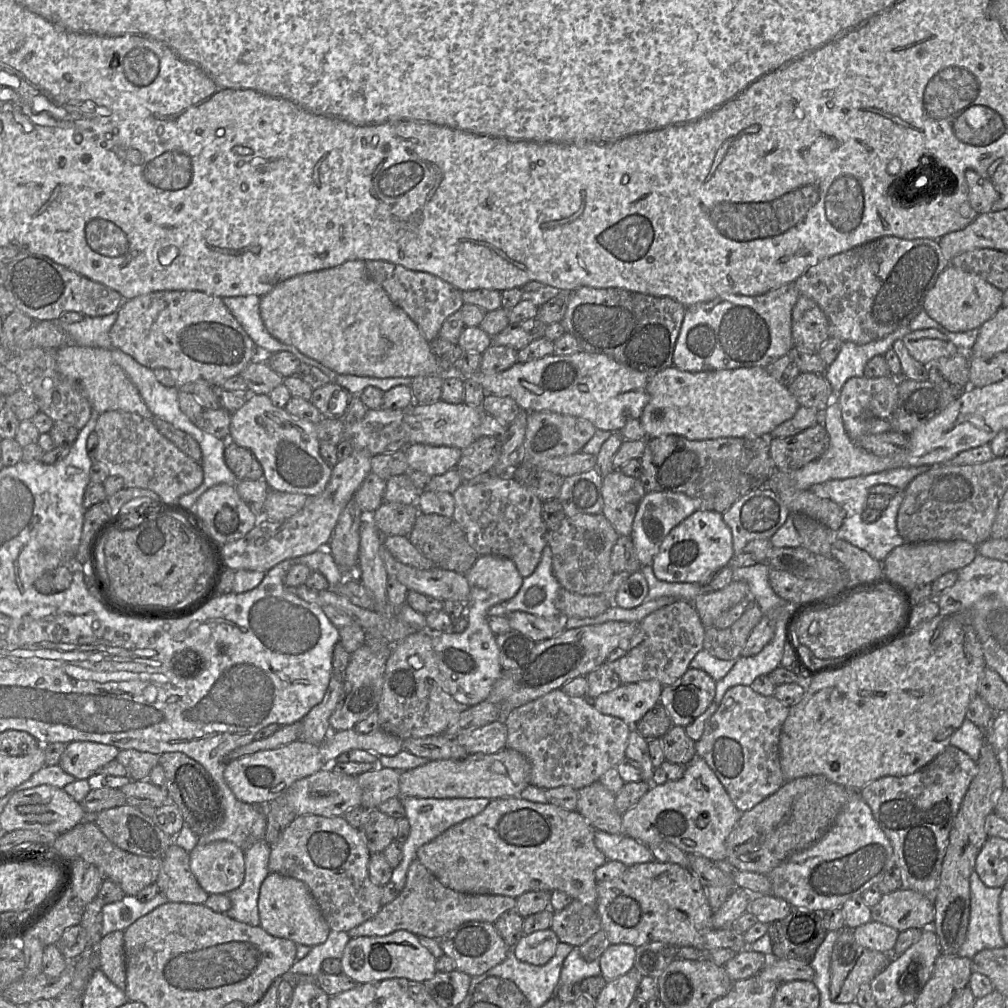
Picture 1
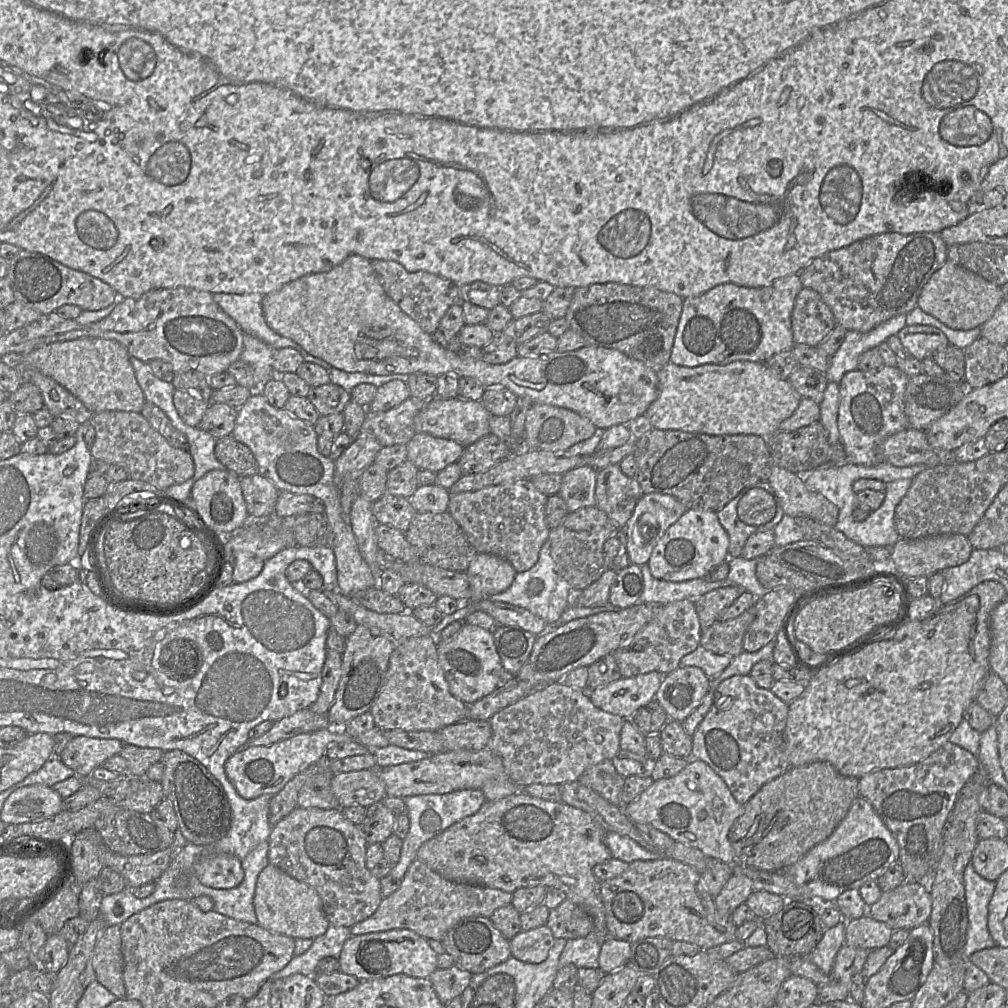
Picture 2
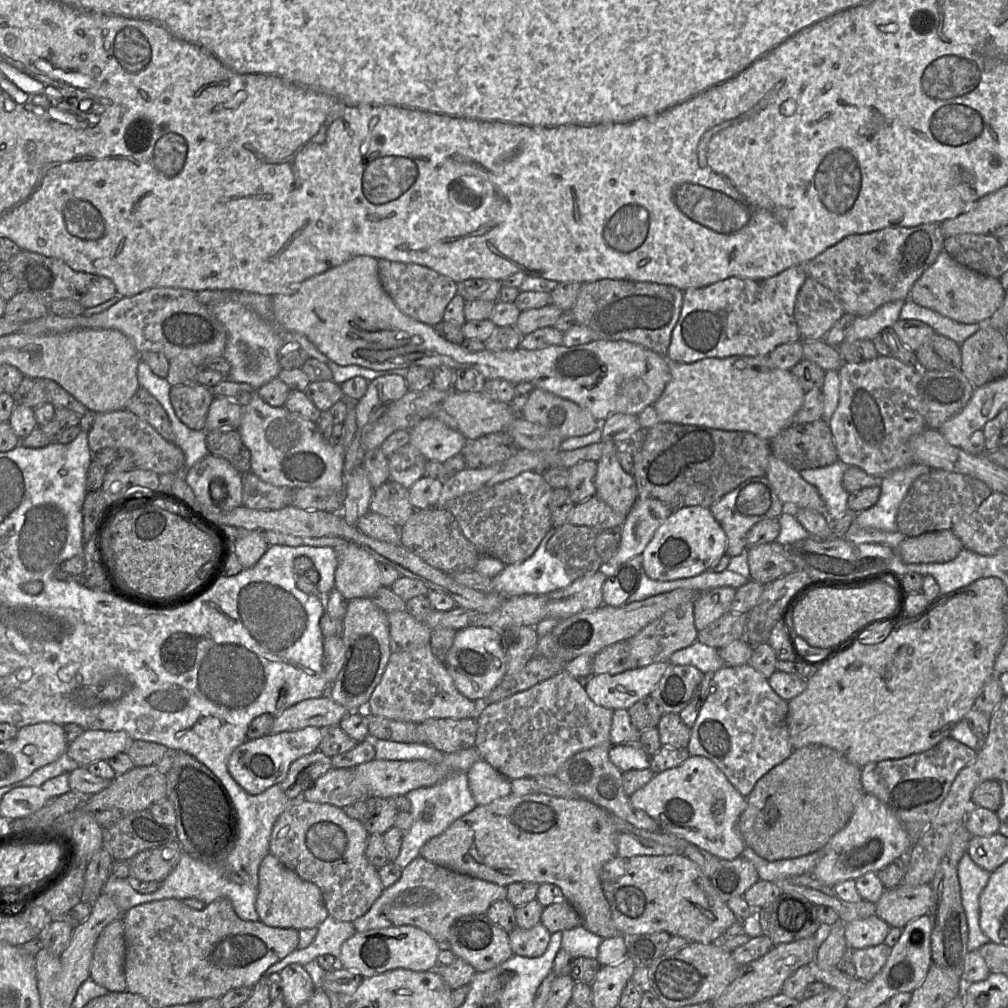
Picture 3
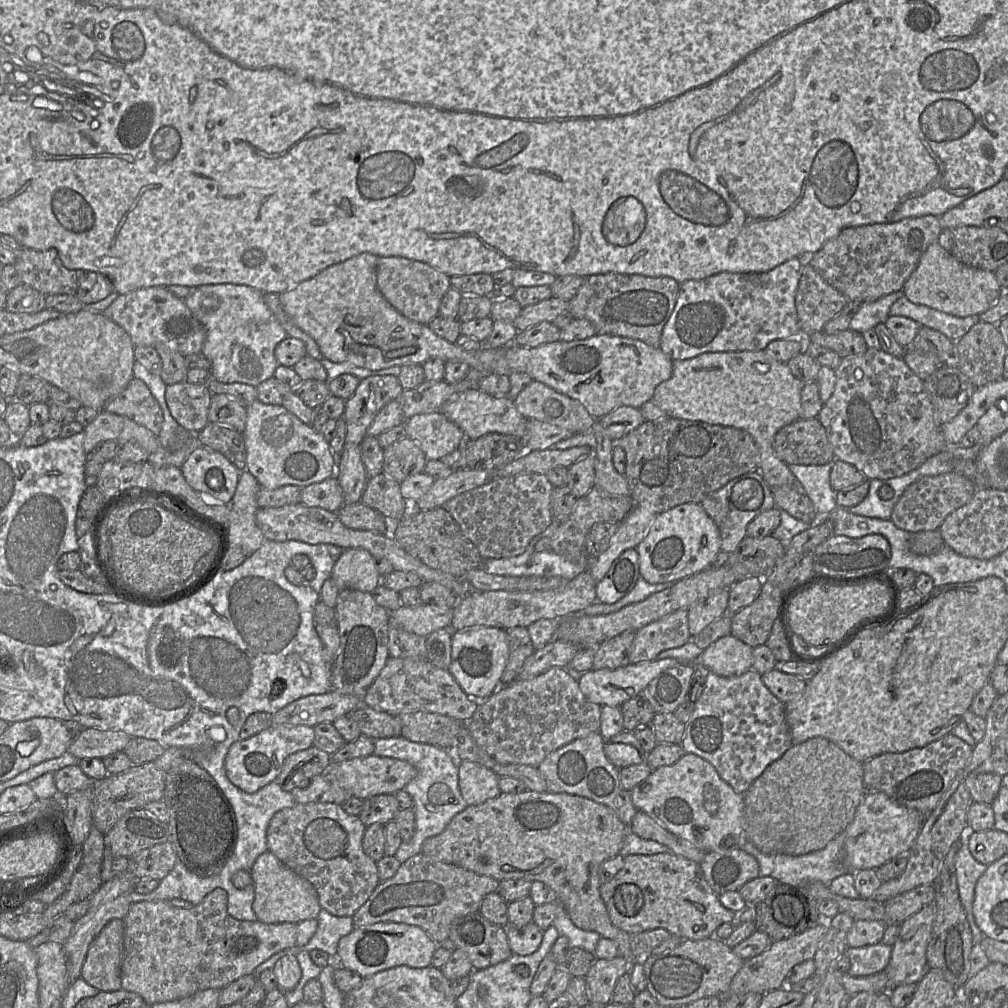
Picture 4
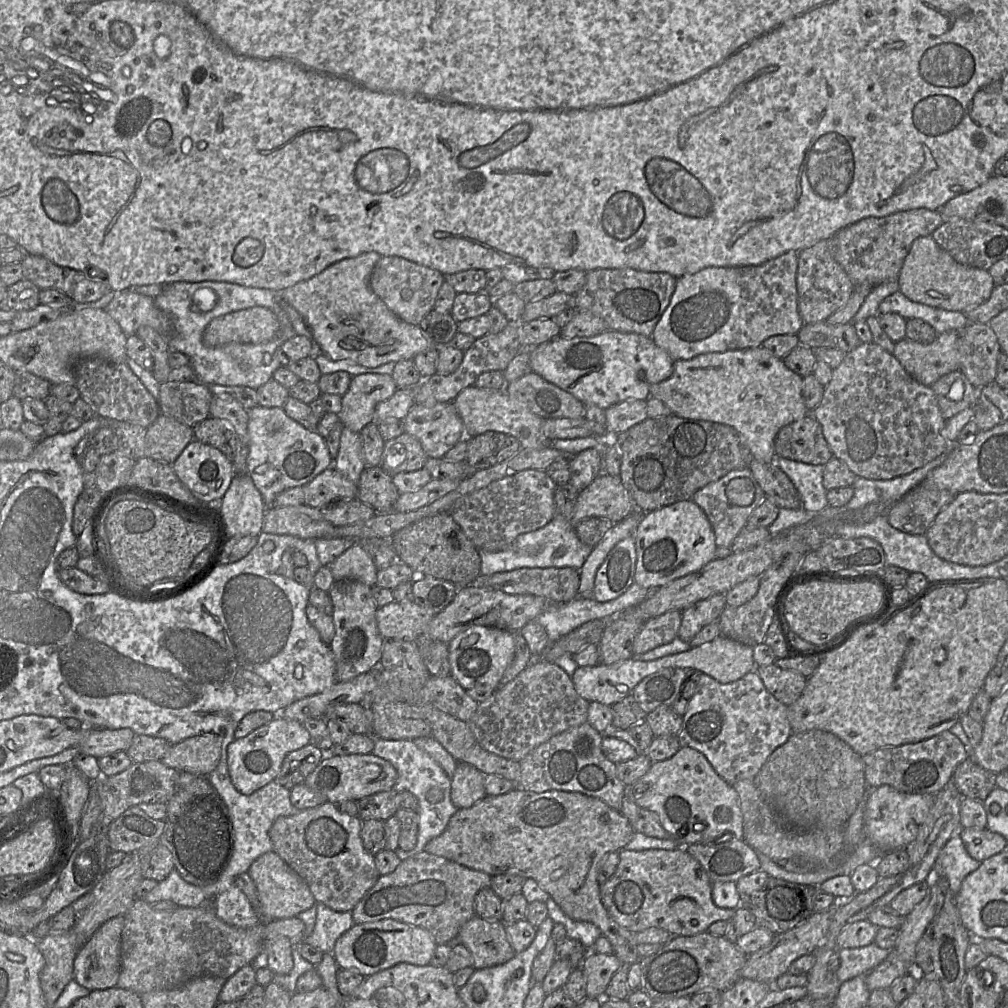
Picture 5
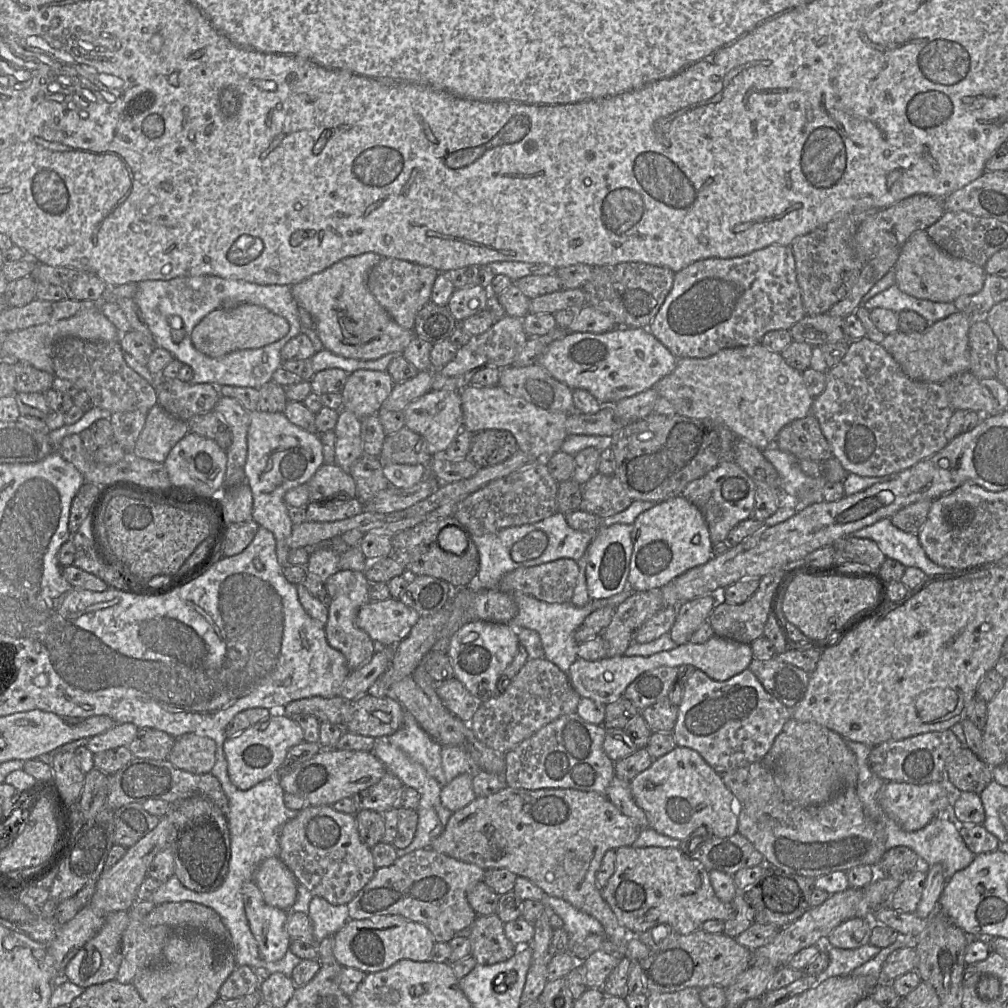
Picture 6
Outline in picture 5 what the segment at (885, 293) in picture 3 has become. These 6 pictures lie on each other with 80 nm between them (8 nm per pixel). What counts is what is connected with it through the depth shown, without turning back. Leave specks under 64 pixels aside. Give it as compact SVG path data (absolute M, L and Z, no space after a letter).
M926 208L899 211L884 217L864 218L831 237L833 256L848 274L854 287L878 286L890 280L898 280L912 243L919 237L932 235L942 223L940 211Z

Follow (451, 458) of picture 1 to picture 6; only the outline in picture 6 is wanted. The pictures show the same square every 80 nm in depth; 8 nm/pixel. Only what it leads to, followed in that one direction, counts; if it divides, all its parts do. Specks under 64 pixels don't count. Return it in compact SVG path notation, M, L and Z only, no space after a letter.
M430 390L412 401L403 411L405 426L424 438L431 456L443 456L448 446L464 428L460 392Z

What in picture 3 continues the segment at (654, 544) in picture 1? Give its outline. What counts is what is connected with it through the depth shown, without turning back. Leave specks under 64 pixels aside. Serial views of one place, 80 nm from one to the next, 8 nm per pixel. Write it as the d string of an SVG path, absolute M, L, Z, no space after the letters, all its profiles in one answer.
M639 498L621 525L620 547L604 568L616 568L633 557L641 556L655 531L672 512L657 499Z

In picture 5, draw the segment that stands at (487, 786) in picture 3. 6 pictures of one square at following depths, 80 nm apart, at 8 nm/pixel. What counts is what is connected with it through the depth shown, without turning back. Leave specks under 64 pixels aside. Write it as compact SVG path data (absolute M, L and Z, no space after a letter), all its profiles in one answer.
M457 762L451 777L450 798L458 808L469 808L487 796L485 791L486 774L466 762Z

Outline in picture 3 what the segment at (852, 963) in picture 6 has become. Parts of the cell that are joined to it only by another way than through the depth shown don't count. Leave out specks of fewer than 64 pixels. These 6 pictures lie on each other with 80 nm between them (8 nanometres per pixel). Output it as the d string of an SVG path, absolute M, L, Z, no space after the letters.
M881 943L876 946L850 951L850 960L855 966L855 977L865 982L871 980L884 966L891 947Z

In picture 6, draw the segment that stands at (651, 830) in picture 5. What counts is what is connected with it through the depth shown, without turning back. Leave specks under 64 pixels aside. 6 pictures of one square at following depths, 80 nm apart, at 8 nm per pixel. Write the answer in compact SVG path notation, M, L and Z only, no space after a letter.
M615 775L606 795L608 799L626 816L634 820L642 828L650 827L645 811L640 808L630 790L630 782Z

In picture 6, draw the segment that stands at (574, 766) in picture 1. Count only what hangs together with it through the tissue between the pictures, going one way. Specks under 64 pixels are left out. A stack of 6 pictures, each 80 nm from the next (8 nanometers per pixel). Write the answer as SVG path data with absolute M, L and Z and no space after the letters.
M528 659L506 689L481 702L469 722L480 742L505 754L562 715L575 713L582 697L568 675L547 660Z

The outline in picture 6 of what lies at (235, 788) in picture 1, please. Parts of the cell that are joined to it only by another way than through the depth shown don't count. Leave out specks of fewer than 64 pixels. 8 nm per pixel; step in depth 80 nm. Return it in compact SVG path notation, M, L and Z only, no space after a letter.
M274 712L240 735L228 738L224 743L224 752L231 782L238 789L246 791L261 781L273 777L284 762L288 751L303 741L304 733L300 725L293 717L282 712Z

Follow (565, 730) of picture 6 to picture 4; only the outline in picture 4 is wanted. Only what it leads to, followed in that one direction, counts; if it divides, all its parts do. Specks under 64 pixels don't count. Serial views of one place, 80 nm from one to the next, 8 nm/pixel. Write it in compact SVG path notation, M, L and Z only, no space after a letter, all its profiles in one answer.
M599 732L575 739L548 754L537 769L546 781L547 792L579 795L604 804L612 809L618 818L629 827L638 810L631 800L630 791L621 784L620 769L605 755L604 744L606 741Z

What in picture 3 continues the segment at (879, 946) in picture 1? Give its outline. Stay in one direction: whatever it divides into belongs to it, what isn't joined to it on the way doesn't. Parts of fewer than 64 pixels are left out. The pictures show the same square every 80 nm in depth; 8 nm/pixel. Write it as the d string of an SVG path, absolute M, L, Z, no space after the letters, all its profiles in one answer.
M876 915L845 923L847 947L855 950L884 943L890 927Z

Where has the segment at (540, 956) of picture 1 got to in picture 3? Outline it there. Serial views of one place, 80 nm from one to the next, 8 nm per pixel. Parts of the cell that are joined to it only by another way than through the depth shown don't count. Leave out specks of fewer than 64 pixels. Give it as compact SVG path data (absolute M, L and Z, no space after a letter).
M541 923L530 929L516 927L509 933L513 954L536 958L543 955L548 947L551 933Z

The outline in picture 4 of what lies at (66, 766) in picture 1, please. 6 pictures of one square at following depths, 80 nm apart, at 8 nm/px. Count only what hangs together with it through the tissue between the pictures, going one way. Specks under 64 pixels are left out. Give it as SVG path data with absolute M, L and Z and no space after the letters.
M85 728L68 747L68 752L77 759L104 759L112 754L123 752L131 737L124 731L105 731Z

